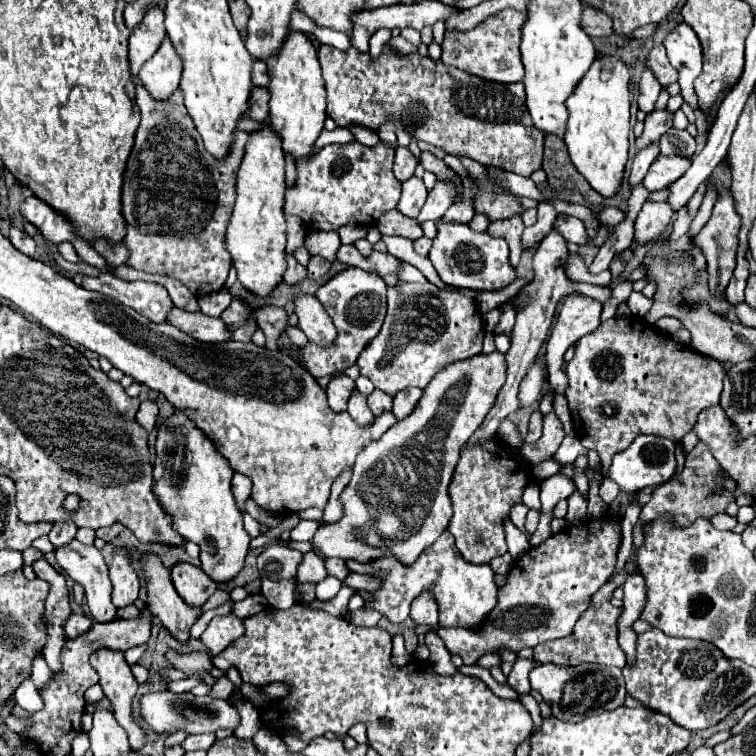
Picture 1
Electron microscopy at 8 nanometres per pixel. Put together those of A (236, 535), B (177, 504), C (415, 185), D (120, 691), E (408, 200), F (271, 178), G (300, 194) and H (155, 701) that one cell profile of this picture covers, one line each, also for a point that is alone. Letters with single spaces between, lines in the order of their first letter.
A B
C E
D
F
G
H

